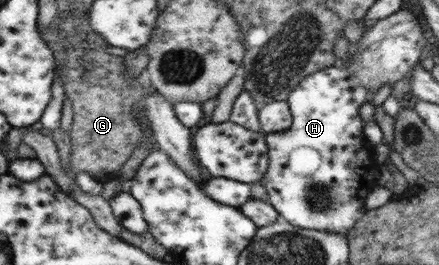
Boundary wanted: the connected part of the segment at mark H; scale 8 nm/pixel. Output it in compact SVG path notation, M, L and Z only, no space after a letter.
M330 66L301 79L289 93L292 125L281 133L265 136L269 163L260 184L269 193L269 203L280 217L309 230L346 234L365 214L366 198L376 185L379 164L373 155L373 145L365 139L364 122L359 116L361 104L367 102L366 89L346 68Z

